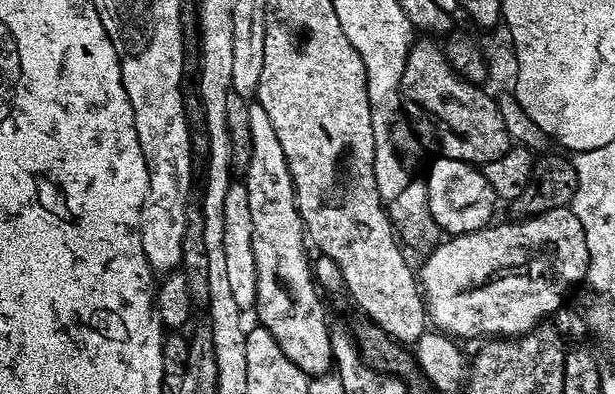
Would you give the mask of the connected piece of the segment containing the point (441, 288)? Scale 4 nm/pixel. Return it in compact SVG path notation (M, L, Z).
M557 207L554 210L549 210L547 213L525 217L513 222L517 223L501 223L499 225L495 223L473 231L471 234L450 236L444 240L446 243L444 241L438 242L437 247L424 256L423 261L425 261L425 264L422 265L421 271L419 267L419 286L421 288L421 297L425 302L425 314L428 322L436 330L450 337L456 337L458 340L477 339L476 341L481 341L486 337L516 337L526 335L534 327L541 326L542 323L553 317L549 315L555 314L564 305L565 294L576 283L580 284L584 280L585 274L589 271L589 250L587 249L586 234L583 233L582 222L579 221L577 213L572 208Z

